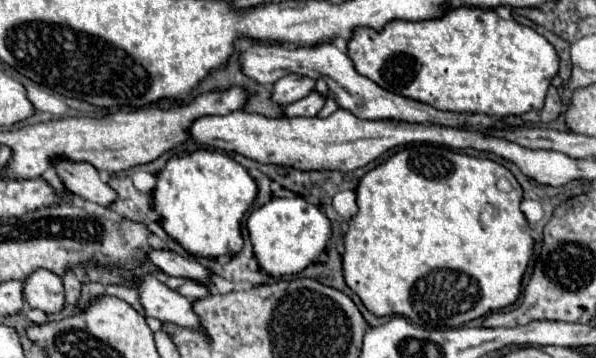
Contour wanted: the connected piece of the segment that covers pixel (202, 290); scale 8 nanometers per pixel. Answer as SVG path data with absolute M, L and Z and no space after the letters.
M167 278L165 284L185 298L205 298L211 292L209 284L187 280L187 278Z

